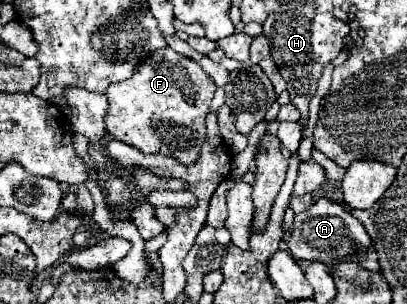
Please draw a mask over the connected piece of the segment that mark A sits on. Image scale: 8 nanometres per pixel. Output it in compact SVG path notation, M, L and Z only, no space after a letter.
M321 197L317 203L311 205L311 209L295 215L293 223L293 237L287 241L287 249L295 259L303 261L321 261L325 265L331 265L333 261L341 261L347 257L367 257L367 251L363 249L371 247L371 237L365 233L365 227L361 221L357 221L351 213L347 213L339 203Z

